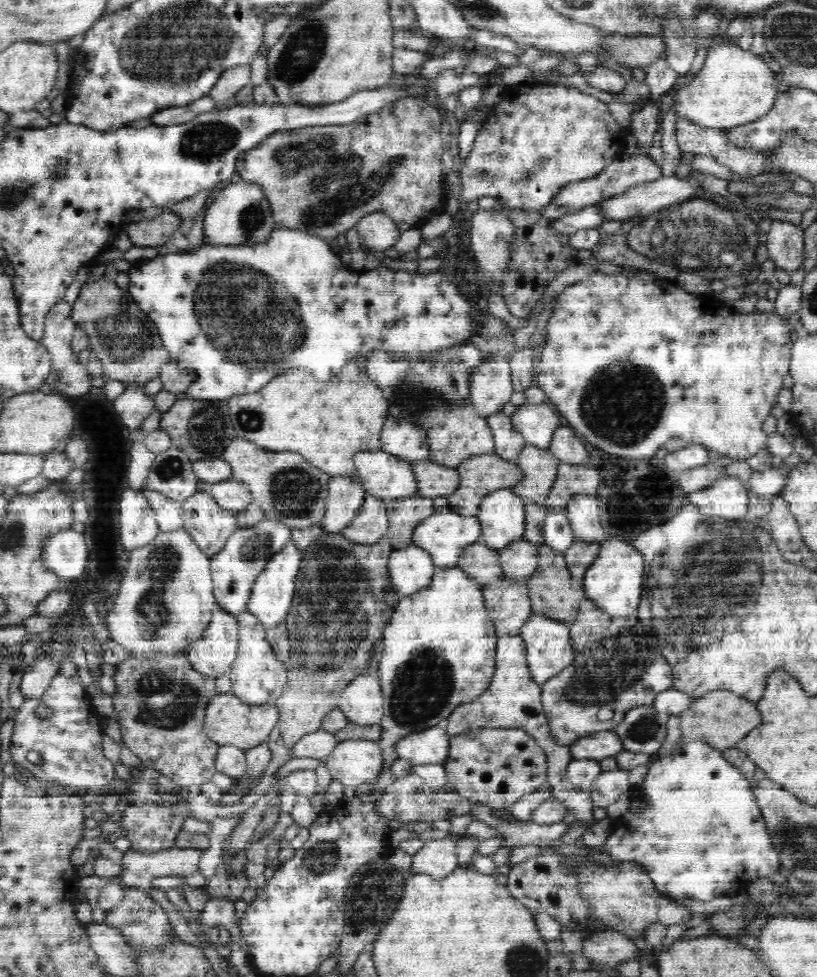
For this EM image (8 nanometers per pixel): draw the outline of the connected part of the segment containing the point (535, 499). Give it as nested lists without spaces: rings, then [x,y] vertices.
[[[527,444],[514,462],[523,470],[525,478],[511,487],[511,491],[526,502],[544,504],[557,478],[561,460],[546,448]]]

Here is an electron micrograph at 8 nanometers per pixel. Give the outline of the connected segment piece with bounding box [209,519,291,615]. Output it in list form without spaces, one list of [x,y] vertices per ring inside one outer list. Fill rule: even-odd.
[[[265,519],[250,527],[238,527],[230,534],[225,547],[209,559],[216,606],[234,615],[246,612],[246,604],[258,574],[263,571],[270,557],[280,552],[290,539],[291,528],[274,519]]]

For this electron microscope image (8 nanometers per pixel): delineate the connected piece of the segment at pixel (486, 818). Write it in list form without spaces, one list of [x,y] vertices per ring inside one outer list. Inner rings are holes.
[[[476,804],[469,814],[473,820],[480,820],[488,824],[490,828],[496,828],[503,838],[503,846],[510,849],[516,846],[536,845],[548,847],[554,840],[558,840],[571,825],[565,825],[562,821],[552,824],[536,824],[530,821],[508,821],[504,817],[496,817],[494,809],[486,805]]]

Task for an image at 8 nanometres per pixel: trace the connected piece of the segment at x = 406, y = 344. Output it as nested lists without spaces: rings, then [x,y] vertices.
[[[274,228],[270,232],[270,236],[259,243],[254,241],[253,243],[243,244],[217,244],[204,241],[202,245],[198,245],[191,251],[159,254],[153,259],[143,260],[131,265],[128,270],[130,275],[128,291],[131,297],[158,329],[162,344],[170,355],[170,361],[194,378],[190,388],[187,388],[188,399],[227,401],[236,395],[256,393],[261,391],[262,387],[266,387],[266,384],[274,376],[282,374],[286,368],[310,368],[312,372],[314,372],[314,368],[322,368],[322,380],[326,382],[326,380],[338,376],[338,372],[342,370],[342,366],[346,362],[353,363],[356,354],[370,354],[374,350],[384,350],[395,359],[404,356],[406,358],[422,358],[426,355],[436,355],[438,351],[454,347],[454,344],[466,344],[464,342],[464,340],[468,340],[466,330],[468,330],[468,334],[474,330],[474,322],[470,322],[470,316],[476,314],[478,310],[472,306],[472,302],[466,304],[466,300],[462,298],[462,294],[458,290],[454,276],[436,270],[422,278],[422,276],[416,274],[416,271],[409,271],[409,269],[388,270],[384,266],[374,268],[374,270],[364,272],[364,274],[352,272],[340,262],[340,258],[330,250],[330,247],[316,233],[308,233],[296,228]]]

